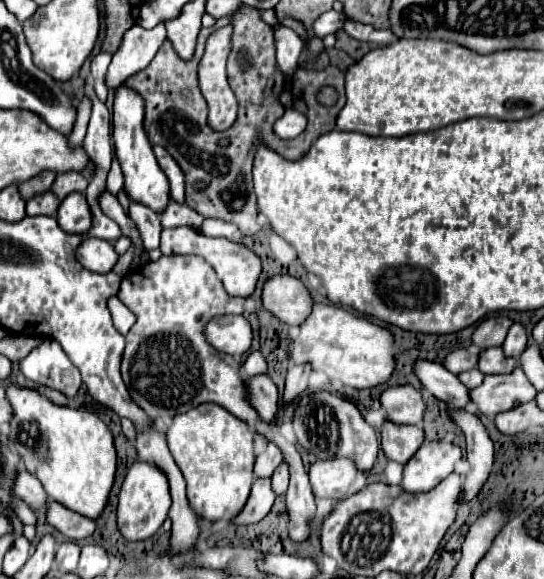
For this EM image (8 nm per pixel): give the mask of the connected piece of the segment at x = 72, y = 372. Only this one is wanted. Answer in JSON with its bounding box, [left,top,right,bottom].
[19,339,81,397]

